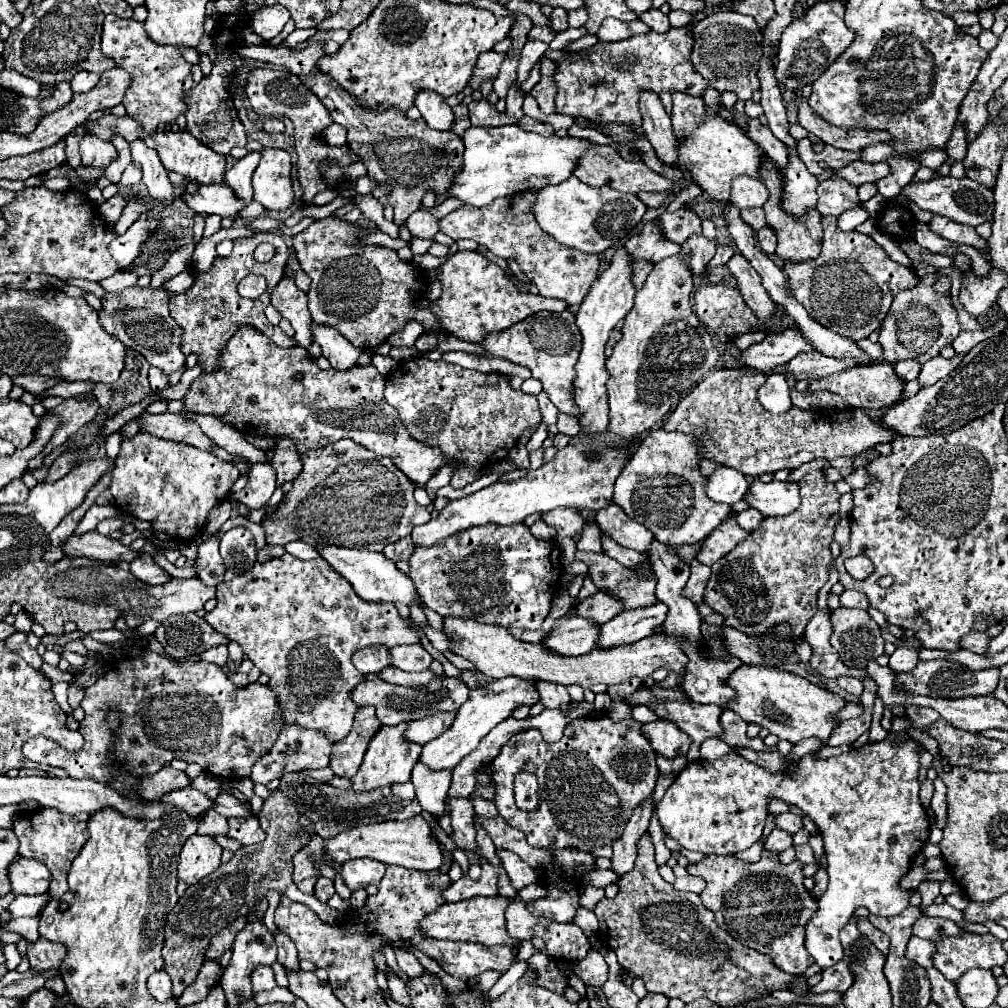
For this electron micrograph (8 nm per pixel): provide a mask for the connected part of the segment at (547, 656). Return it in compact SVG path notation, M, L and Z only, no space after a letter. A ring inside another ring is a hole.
M445 618L445 636L449 638L455 654L461 654L463 658L475 662L477 670L493 680L517 676L523 680L547 680L565 686L577 684L583 688L591 688L595 684L621 684L631 676L637 676L643 682L655 668L685 670L687 664L687 656L681 650L679 640L657 634L621 648L597 648L585 656L557 656L555 652L547 652L545 644L541 642L521 642L501 626L489 626L463 618Z

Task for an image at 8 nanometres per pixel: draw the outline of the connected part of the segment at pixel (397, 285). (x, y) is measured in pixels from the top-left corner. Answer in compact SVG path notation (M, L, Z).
M327 216L293 236L297 260L311 278L307 298L313 322L337 328L355 348L377 348L391 334L403 330L409 320L423 324L427 334L449 334L437 322L431 306L421 304L421 298L429 290L427 274L415 262L399 260L391 248L361 246L359 232L357 224L341 216Z

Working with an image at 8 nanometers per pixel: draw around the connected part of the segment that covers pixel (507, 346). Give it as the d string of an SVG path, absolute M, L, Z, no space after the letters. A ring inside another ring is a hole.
M569 310L563 312L537 312L517 324L513 328L491 332L479 344L483 348L485 358L505 358L513 364L527 366L533 372L533 378L541 380L543 390L549 394L549 400L567 414L579 416L573 404L573 378L575 378L575 362L581 350L581 334L575 324L575 314Z

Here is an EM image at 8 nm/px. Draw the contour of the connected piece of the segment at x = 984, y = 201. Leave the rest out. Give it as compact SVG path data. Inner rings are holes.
M941 176L941 178L933 178L927 182L909 182L905 188L901 188L901 194L915 202L919 208L929 210L933 214L943 214L959 224L971 224L971 226L979 226L987 220L993 218L993 190L981 186L979 182L973 182L969 178L951 178L951 176Z

